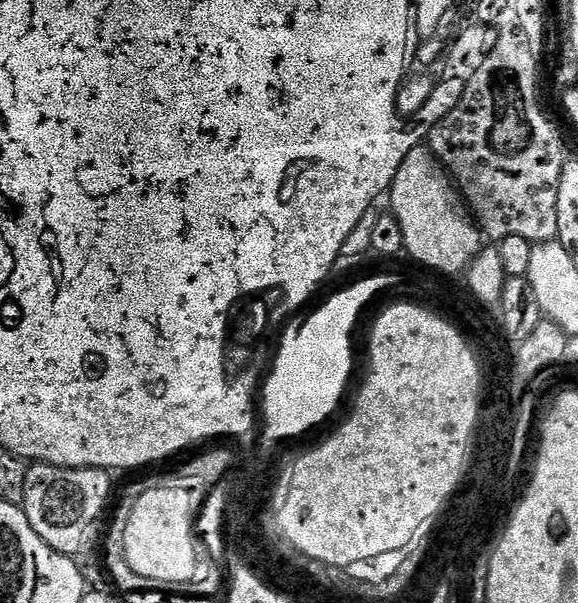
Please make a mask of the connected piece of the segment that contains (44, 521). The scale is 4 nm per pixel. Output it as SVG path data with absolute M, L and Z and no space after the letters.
M38 462L29 466L23 509L31 528L52 550L77 556L85 541L97 530L97 521L105 514L109 493L113 490L110 471L87 468L68 470Z

